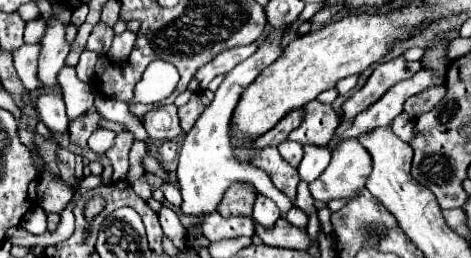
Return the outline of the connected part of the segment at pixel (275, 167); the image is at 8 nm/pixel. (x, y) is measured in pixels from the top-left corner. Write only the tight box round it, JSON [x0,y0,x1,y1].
[251,147,300,199]

